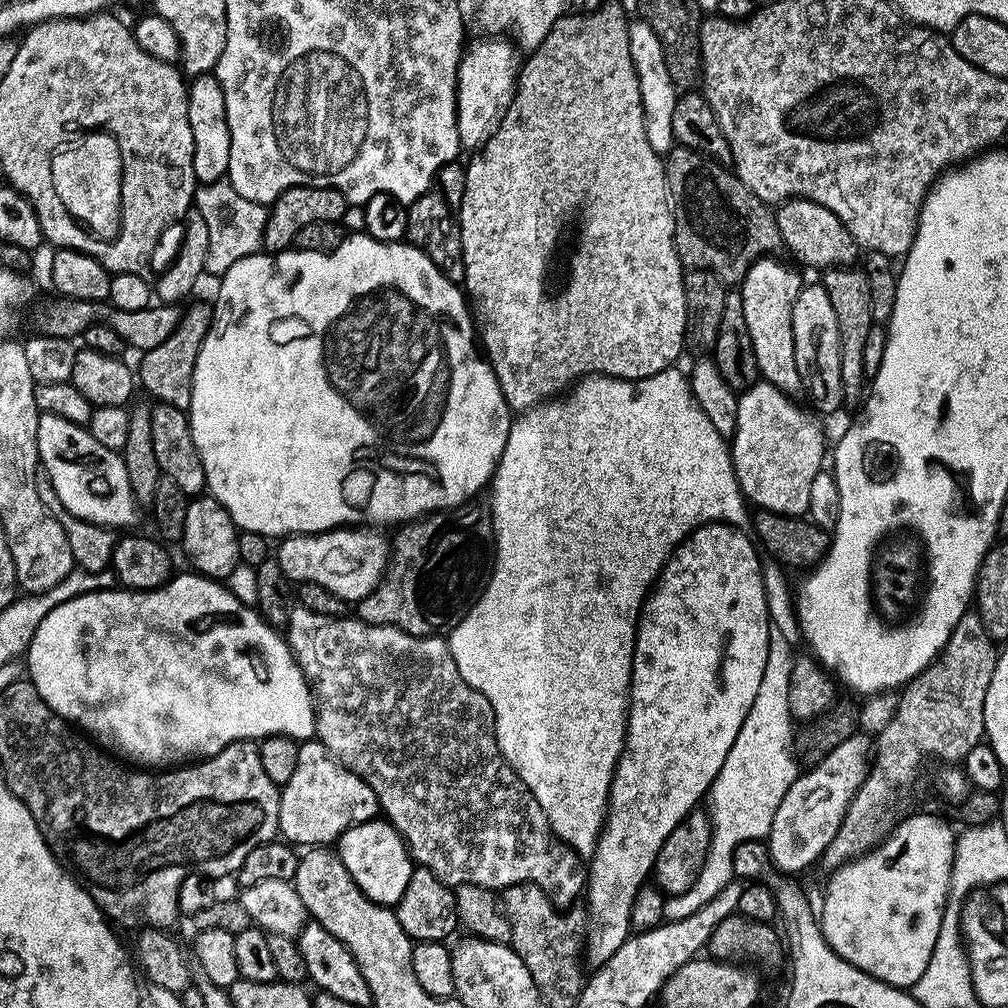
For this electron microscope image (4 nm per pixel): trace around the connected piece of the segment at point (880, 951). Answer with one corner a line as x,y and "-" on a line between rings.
909,815
885,844
860,859
831,873
828,893
824,896
822,927
826,942
846,962
870,974
891,988
912,989
926,974
934,948
942,934
944,912
948,909
952,867
955,866
957,833
936,816

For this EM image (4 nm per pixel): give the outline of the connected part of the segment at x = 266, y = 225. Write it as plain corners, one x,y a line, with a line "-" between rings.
231,182
203,189
198,196
198,207
202,214
206,214
206,222
210,225
213,265
231,266
240,260
261,255
269,247
267,244
274,233
273,209
263,208
242,198

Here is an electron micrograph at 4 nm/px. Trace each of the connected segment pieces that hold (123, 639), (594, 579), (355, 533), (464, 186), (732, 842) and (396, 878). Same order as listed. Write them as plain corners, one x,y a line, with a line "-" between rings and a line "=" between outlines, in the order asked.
177,575
167,586
156,592
96,592
74,598
54,610
38,627
26,653
26,672
32,675
29,676
30,682
40,697
69,724
99,741
109,753
144,770
172,770
189,762
207,760
209,756
217,756
226,750
226,746
237,744
240,740
263,742
269,737
291,737
297,742
311,741
316,734
316,701
312,699
312,687
298,666
287,639
271,624
267,624
255,607
240,602
223,583
210,580
207,576
191,575
=
673,366
662,374
654,374
635,383
631,380
616,380
613,376
589,376
563,398
532,408
513,423
510,442
506,442
506,450
490,485
492,528
496,531
496,568
494,564
480,601
450,633
450,647
462,678
466,678
468,685
481,692
494,706
496,737
506,762
518,774
518,778
522,778
530,794
534,794
538,806
542,806
546,818
552,823
556,837
575,850
581,858
591,858
596,854
600,836
604,833
604,824
608,820
608,803
616,767
620,765
620,759
626,750
636,635
640,629
640,618
644,615
645,603
652,595
673,552
689,536
706,524
726,524
743,529
748,520
749,505
736,477
729,441
719,436
718,430
700,409
689,377
685,373
683,376
680,370
=
341,528
334,532
321,532
318,536
289,536
278,553
286,578
296,586
317,584
326,586
330,594
347,600
349,605
359,605
388,575
394,555
393,545
388,545
387,535
376,530
=
453,158
438,166
428,181
428,188
422,198
416,201
412,216
411,243
435,266
447,280
457,282
464,279
464,255
462,254
462,238
460,237
461,215
464,210
464,199
468,189
468,168
460,165
459,159
=
780,626
773,627
770,634
770,658
766,658
766,675
762,677
762,687
758,690
754,710
750,710
750,718
746,718
746,726
742,726
742,734
738,734
738,742
734,750
730,750
730,758
726,758
726,766
722,766
722,774
718,774
710,793
712,845
710,858
706,860
706,870
702,870
702,878
698,878
694,890
685,896
673,896
665,903
665,921
689,920
698,914
698,910
702,910
702,906
716,904
736,876
734,854
738,848
746,842
769,839
778,808
798,777
794,732
792,736
794,719
790,710
791,675
797,659
797,653
792,653
787,634
=
373,822
356,825
340,837
338,855
342,858
346,870
350,870
354,882
358,882
358,886
374,903
385,906
395,906
400,903
402,894
406,894
406,886
410,886
414,861
404,837
396,833
391,824

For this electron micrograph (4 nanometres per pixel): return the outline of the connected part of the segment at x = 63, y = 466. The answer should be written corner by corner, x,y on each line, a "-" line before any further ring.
41,415
40,425
38,426
38,450
40,451
40,462
43,471
48,471
45,472
46,478
52,484
52,491
58,501
59,507
61,509
64,507
65,510
69,512
67,515
71,517
73,521
80,520
82,522
90,522
91,524
96,524
100,528
110,528
113,530
119,530
119,528
128,528
124,530
135,529
132,527
139,522
141,509
136,503
136,495
130,486
130,474
126,470
126,466
124,465
124,457
121,453
111,452
110,450
106,450
106,446
96,443
96,440
92,437
91,431
89,431
87,427
70,422
66,418
54,418
53,416
45,415

